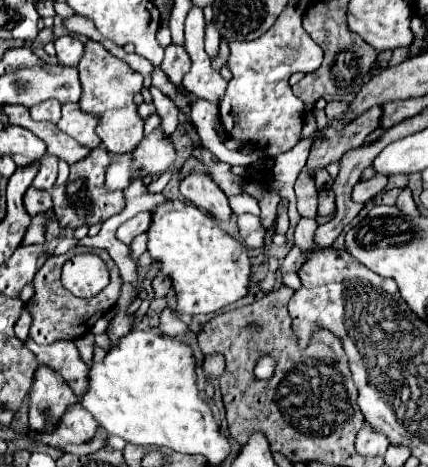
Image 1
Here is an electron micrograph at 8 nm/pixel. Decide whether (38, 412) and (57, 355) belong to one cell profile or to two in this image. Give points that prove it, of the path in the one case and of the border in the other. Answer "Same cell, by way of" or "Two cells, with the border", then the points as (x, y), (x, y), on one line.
Two cells, with the border (38, 364), (48, 365), (57, 371), (75, 392), (76, 398)

